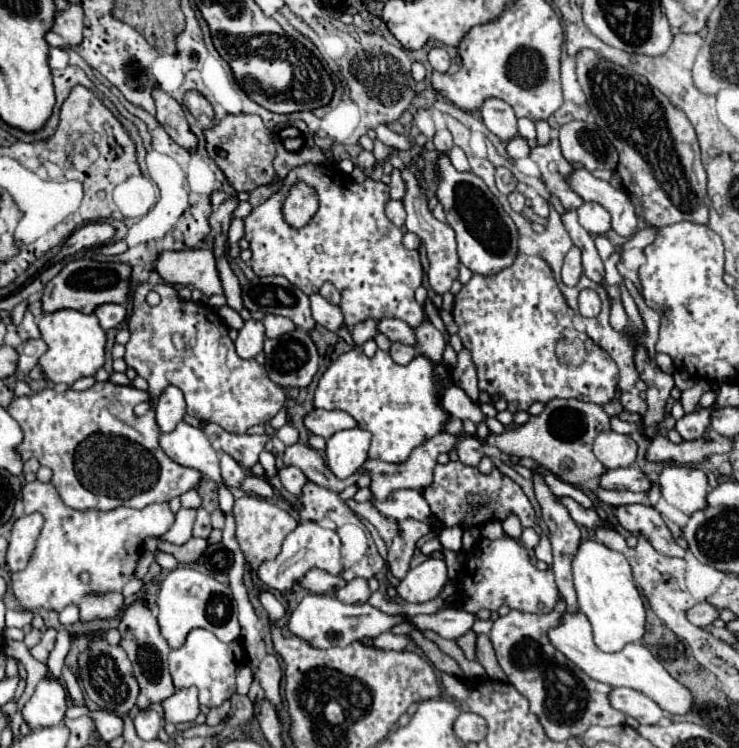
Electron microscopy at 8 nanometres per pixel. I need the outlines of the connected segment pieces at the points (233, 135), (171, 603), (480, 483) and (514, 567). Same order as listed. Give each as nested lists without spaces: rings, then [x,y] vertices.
[[[228,114],[216,126],[204,130],[206,152],[226,176],[236,192],[252,192],[258,186],[270,184],[274,178],[274,140],[272,132],[256,114]]]
[[[178,566],[168,572],[160,584],[158,594],[158,622],[162,636],[168,640],[170,648],[180,648],[194,628],[204,628],[214,632],[222,642],[234,642],[240,638],[240,622],[236,602],[232,598],[232,590],[228,584],[214,580],[208,574],[202,574],[190,566]]]
[[[446,462],[446,464],[436,464],[434,470],[434,480],[428,490],[422,492],[426,502],[430,504],[432,516],[444,524],[444,526],[462,526],[462,528],[472,528],[476,524],[484,522],[504,522],[508,516],[518,516],[522,528],[534,528],[536,526],[536,512],[526,498],[526,494],[512,482],[508,476],[500,474],[500,470],[492,468],[490,474],[482,474],[474,466],[464,466],[462,462]]]
[[[504,536],[500,540],[480,540],[476,550],[468,556],[468,578],[462,582],[460,602],[462,608],[468,612],[478,612],[480,608],[498,610],[502,604],[516,608],[520,612],[534,612],[534,614],[548,614],[554,610],[558,600],[558,588],[554,582],[552,570],[538,570],[526,552],[514,538]]]

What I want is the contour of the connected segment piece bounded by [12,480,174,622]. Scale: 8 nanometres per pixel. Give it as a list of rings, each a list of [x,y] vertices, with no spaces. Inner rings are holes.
[[[38,480],[26,484],[22,488],[24,496],[24,508],[26,514],[40,512],[44,516],[44,528],[40,532],[40,538],[36,542],[36,548],[32,552],[32,558],[28,566],[22,572],[12,574],[12,592],[18,600],[18,606],[24,610],[36,610],[36,608],[46,608],[46,610],[56,610],[60,612],[68,604],[80,606],[80,620],[94,620],[94,618],[112,618],[120,612],[120,606],[124,604],[122,588],[124,584],[132,578],[134,566],[142,554],[142,542],[146,536],[162,536],[174,522],[174,514],[170,512],[168,504],[148,504],[142,510],[134,510],[128,506],[120,506],[116,510],[72,510],[68,508],[56,488],[52,484],[42,484]],[[88,572],[90,574],[90,584],[80,582],[80,574]],[[88,592],[104,592],[106,596],[88,596]]]

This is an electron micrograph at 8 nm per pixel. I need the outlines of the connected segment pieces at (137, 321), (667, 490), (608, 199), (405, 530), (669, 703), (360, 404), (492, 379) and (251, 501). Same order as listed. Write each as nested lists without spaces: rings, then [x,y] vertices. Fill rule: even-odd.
[[[142,282],[134,290],[132,316],[128,318],[130,340],[124,354],[124,362],[148,380],[150,398],[158,398],[168,384],[176,384],[185,395],[187,414],[198,420],[220,424],[234,434],[244,434],[254,424],[270,422],[284,406],[286,394],[268,378],[264,366],[256,360],[242,360],[236,354],[228,326],[218,312],[202,302],[180,300],[170,284],[162,282],[152,286],[152,290],[162,298],[158,306],[148,306],[146,302],[146,294],[150,292],[148,282]],[[174,334],[182,334],[184,350],[176,350],[172,344]]]
[[[680,464],[666,466],[658,476],[658,484],[664,500],[684,514],[692,514],[706,506],[708,480],[706,474],[698,468]]]
[[[574,168],[568,178],[572,190],[582,198],[590,202],[602,204],[610,216],[612,216],[612,228],[620,236],[632,236],[637,227],[638,217],[634,205],[624,190],[614,188],[610,182],[598,180],[584,168]]]
[[[406,518],[400,522],[400,530],[396,538],[392,540],[392,546],[388,548],[388,564],[396,578],[404,578],[412,560],[412,554],[416,550],[416,542],[428,534],[430,526],[416,522],[414,518]]]
[[[564,612],[560,626],[548,630],[548,638],[554,648],[558,648],[570,662],[574,662],[580,670],[584,670],[590,678],[604,682],[608,686],[626,686],[634,688],[638,692],[644,692],[648,698],[652,698],[662,710],[670,714],[686,714],[692,708],[692,696],[688,688],[684,688],[680,682],[676,682],[664,668],[662,664],[650,654],[650,650],[640,644],[628,644],[616,654],[606,654],[602,652],[594,640],[592,640],[592,630],[590,622],[584,612]]]
[[[354,346],[322,374],[314,392],[314,408],[348,412],[360,428],[372,432],[368,456],[400,464],[408,460],[416,446],[436,436],[444,426],[446,412],[436,400],[434,372],[436,368],[424,356],[416,356],[408,366],[400,366],[382,350],[368,358],[360,346]]]
[[[518,252],[516,262],[498,274],[480,276],[472,274],[470,282],[462,286],[462,290],[456,294],[454,310],[452,310],[454,322],[460,326],[458,336],[466,350],[470,350],[476,372],[478,372],[478,388],[482,392],[488,392],[490,396],[498,394],[508,402],[510,412],[528,410],[534,402],[548,404],[552,398],[576,398],[582,402],[592,404],[608,404],[616,394],[618,384],[618,368],[614,360],[596,346],[586,334],[578,332],[572,324],[568,304],[558,290],[558,284],[552,276],[552,270],[548,262],[544,262],[540,256],[526,256]],[[560,338],[578,338],[586,344],[586,360],[580,366],[568,366],[560,364],[558,356],[554,352],[556,342]]]
[[[242,496],[234,502],[234,520],[236,520],[236,540],[244,552],[244,558],[250,562],[252,570],[258,570],[260,562],[272,560],[280,554],[284,538],[298,526],[298,522],[278,506],[270,504],[264,498],[258,496]]]

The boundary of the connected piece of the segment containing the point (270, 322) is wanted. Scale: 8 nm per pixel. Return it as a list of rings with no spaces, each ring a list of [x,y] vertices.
[[[266,314],[262,324],[266,328],[266,338],[278,338],[278,336],[282,336],[294,328],[294,324],[288,318],[274,316],[274,314]]]

